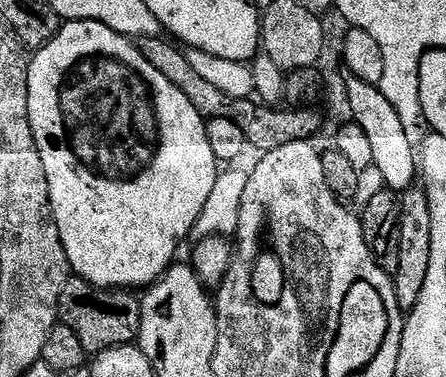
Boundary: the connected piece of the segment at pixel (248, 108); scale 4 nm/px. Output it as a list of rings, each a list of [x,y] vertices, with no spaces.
[[[166,37],[141,38],[138,39],[137,45],[145,60],[149,60],[149,64],[153,64],[153,68],[157,68],[157,72],[161,72],[165,80],[169,80],[169,84],[177,84],[177,88],[181,88],[181,92],[189,96],[189,104],[193,104],[193,108],[197,108],[197,112],[203,115],[204,119],[233,120],[233,124],[237,124],[241,132],[245,132],[248,147],[255,149],[256,146],[259,152],[276,150],[285,144],[308,141],[323,127],[324,115],[320,111],[318,114],[318,109],[315,108],[276,108],[264,106],[251,98],[225,96],[225,92],[219,91],[214,84],[207,83],[189,64],[186,53]]]

